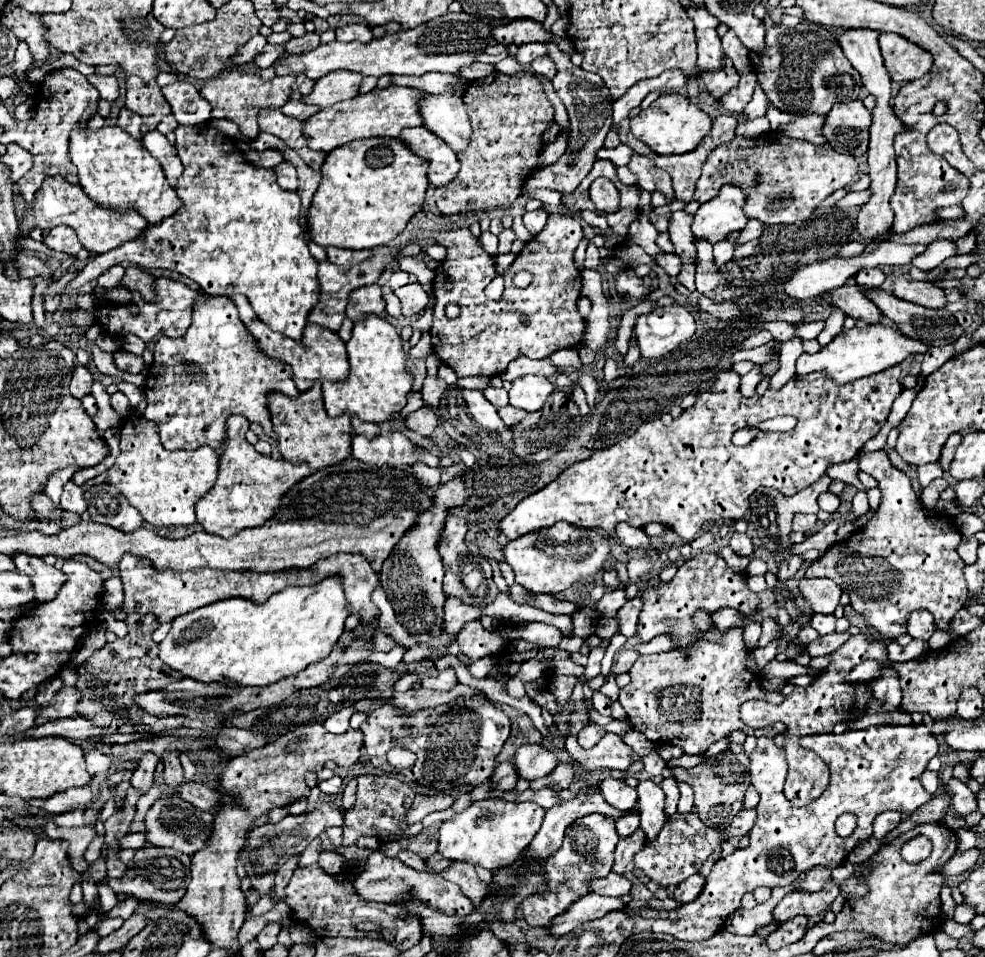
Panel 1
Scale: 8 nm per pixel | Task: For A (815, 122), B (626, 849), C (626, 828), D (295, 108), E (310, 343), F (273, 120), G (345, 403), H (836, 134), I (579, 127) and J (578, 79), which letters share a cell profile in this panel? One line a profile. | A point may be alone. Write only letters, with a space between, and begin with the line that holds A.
A
B
C
D
E
F
G
H
I J

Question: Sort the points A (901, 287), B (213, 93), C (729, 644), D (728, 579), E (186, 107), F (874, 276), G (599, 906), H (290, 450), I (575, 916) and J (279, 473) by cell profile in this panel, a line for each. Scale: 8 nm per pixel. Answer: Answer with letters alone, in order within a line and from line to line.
A
B
C
D
E
F
G I
H
J

